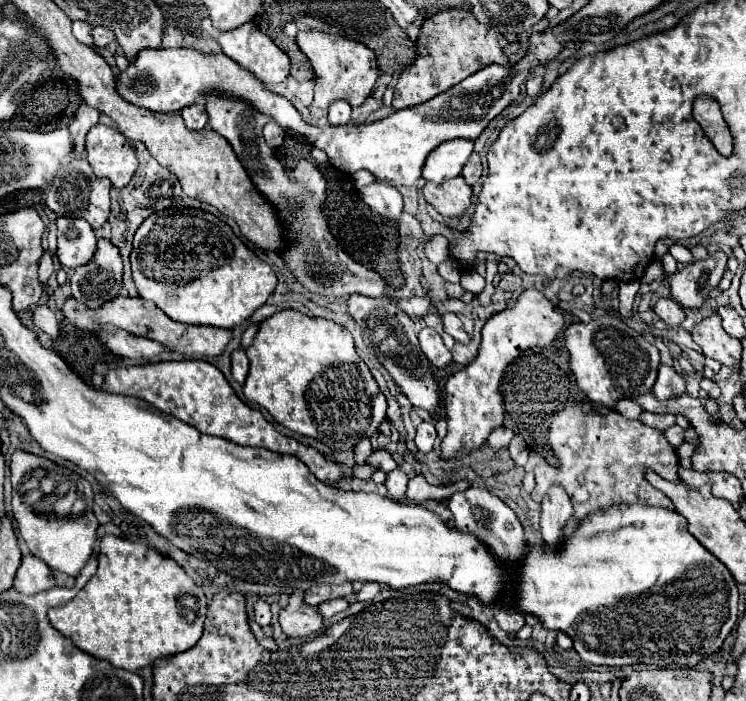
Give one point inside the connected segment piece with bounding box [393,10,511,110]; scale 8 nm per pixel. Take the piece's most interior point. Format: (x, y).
(452, 45)

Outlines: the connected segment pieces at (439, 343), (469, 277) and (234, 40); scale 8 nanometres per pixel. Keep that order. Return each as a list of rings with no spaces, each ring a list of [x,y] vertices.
[[[423,328],[419,332],[419,342],[421,342],[421,350],[425,352],[425,356],[437,368],[443,368],[443,366],[447,366],[451,362],[451,352],[447,350],[441,336],[433,328]]]
[[[463,272],[461,274],[461,286],[465,292],[471,292],[471,294],[481,294],[483,288],[485,288],[485,278],[477,272]]]
[[[206,17],[201,20],[201,28],[219,42],[225,56],[231,56],[237,64],[253,72],[263,84],[279,84],[289,76],[289,68],[291,68],[289,56],[279,46],[275,46],[275,42],[267,34],[257,30],[255,24],[243,24],[233,32],[217,32],[212,26],[210,17]]]

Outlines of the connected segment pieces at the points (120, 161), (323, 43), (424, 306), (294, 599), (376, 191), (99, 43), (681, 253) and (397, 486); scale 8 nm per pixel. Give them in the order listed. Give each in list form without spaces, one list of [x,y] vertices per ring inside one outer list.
[[[95,124],[85,140],[87,162],[97,178],[109,178],[115,188],[123,188],[137,170],[133,146],[117,128]]]
[[[319,30],[299,32],[297,44],[311,60],[315,72],[315,100],[309,106],[313,118],[327,116],[327,108],[333,100],[347,100],[351,106],[361,106],[365,102],[379,76],[375,54],[365,44],[337,34],[325,34]]]
[[[409,298],[409,300],[397,300],[397,304],[401,308],[405,308],[405,312],[411,316],[411,318],[423,318],[429,310],[429,300],[427,298]]]
[[[293,592],[289,598],[287,608],[279,614],[279,624],[287,636],[311,636],[323,626],[323,618],[317,608],[307,606],[303,602],[303,592]]]
[[[373,182],[369,186],[363,186],[359,190],[363,202],[375,210],[377,214],[389,218],[389,220],[399,220],[401,212],[403,212],[403,198],[397,192],[397,188],[393,188],[391,184],[385,182]]]
[[[97,26],[97,28],[93,28],[93,38],[95,38],[97,48],[105,48],[107,44],[111,44],[115,40],[115,34],[109,28]]]
[[[673,244],[673,246],[669,246],[667,252],[669,252],[677,262],[681,262],[681,264],[691,264],[691,262],[693,262],[693,256],[691,256],[691,252],[689,252],[685,246]]]
[[[395,468],[393,472],[389,472],[387,474],[387,480],[385,480],[385,486],[387,486],[389,496],[393,496],[395,500],[399,500],[399,496],[403,496],[405,490],[407,490],[407,480],[409,478],[399,468]]]

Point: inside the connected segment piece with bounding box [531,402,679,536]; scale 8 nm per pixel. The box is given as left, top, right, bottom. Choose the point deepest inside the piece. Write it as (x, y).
(607, 454)

